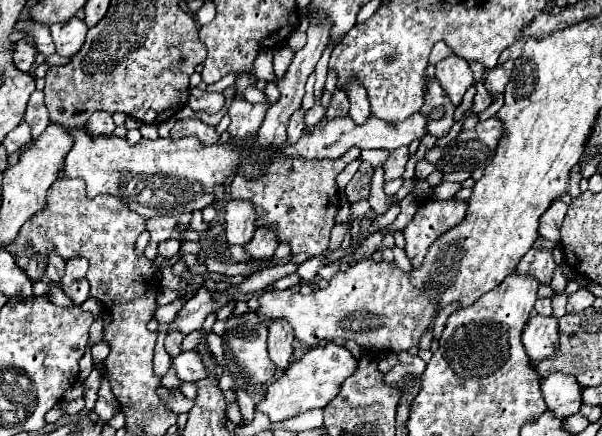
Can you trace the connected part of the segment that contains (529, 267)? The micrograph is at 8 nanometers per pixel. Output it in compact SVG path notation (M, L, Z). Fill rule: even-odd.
M529 249L529 253L519 261L515 273L519 273L519 275L533 275L539 283L549 285L555 267L557 267L557 263L553 261L551 251Z

